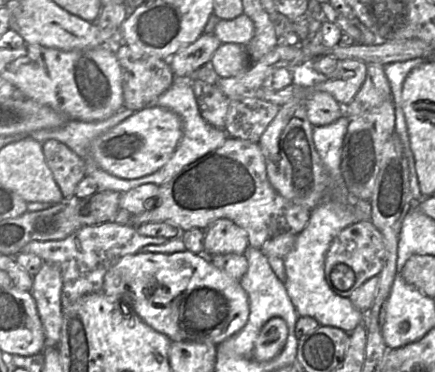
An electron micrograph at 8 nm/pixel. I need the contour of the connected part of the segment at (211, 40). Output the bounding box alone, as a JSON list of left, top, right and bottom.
[168,34,221,79]

